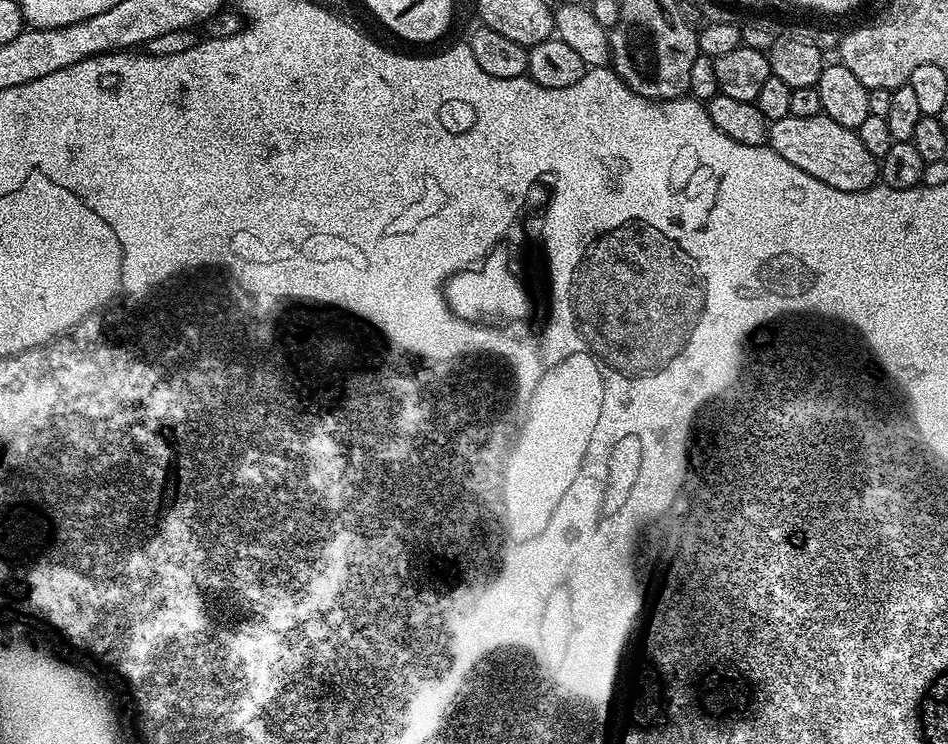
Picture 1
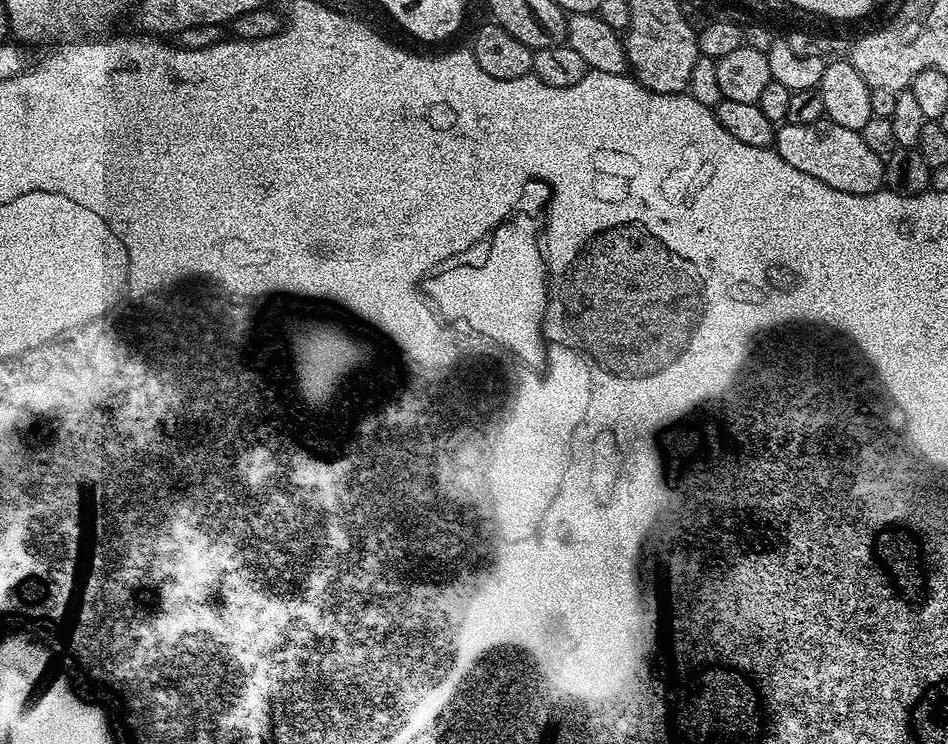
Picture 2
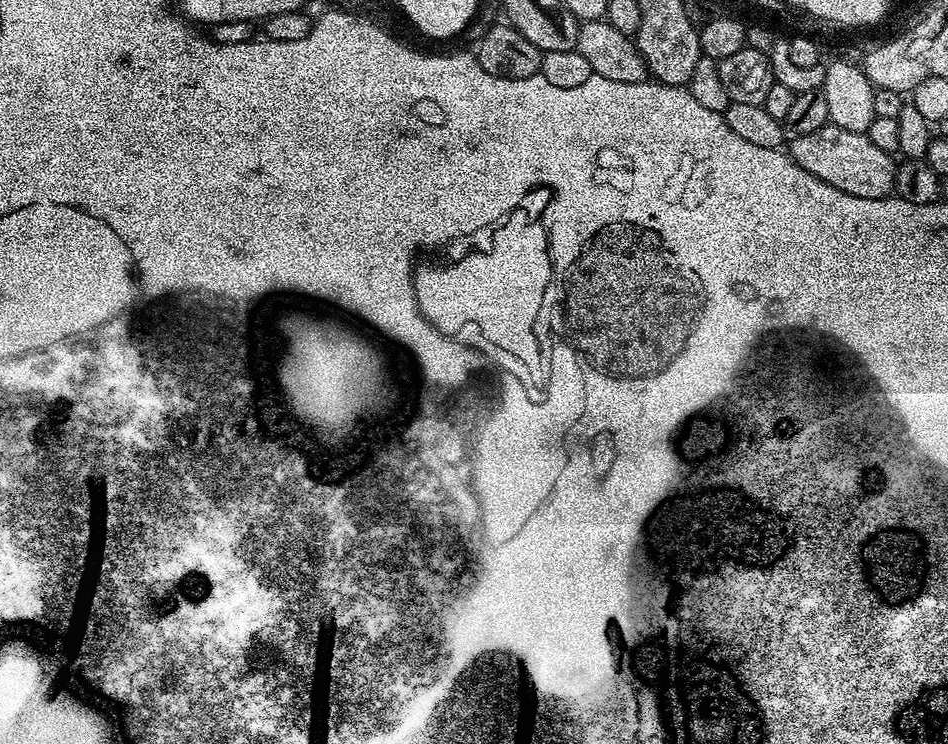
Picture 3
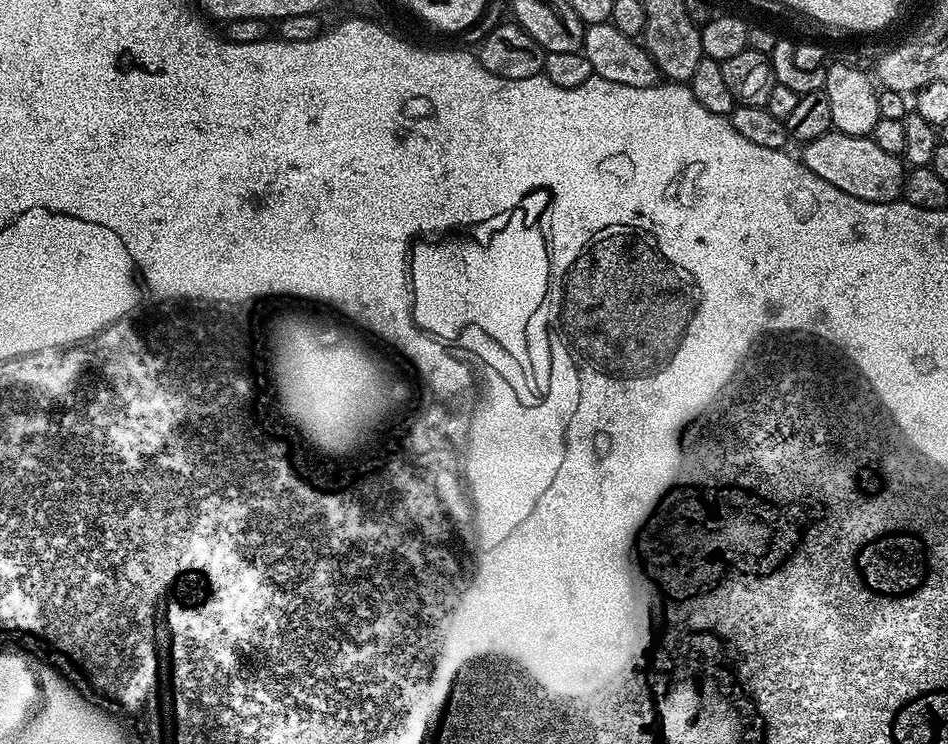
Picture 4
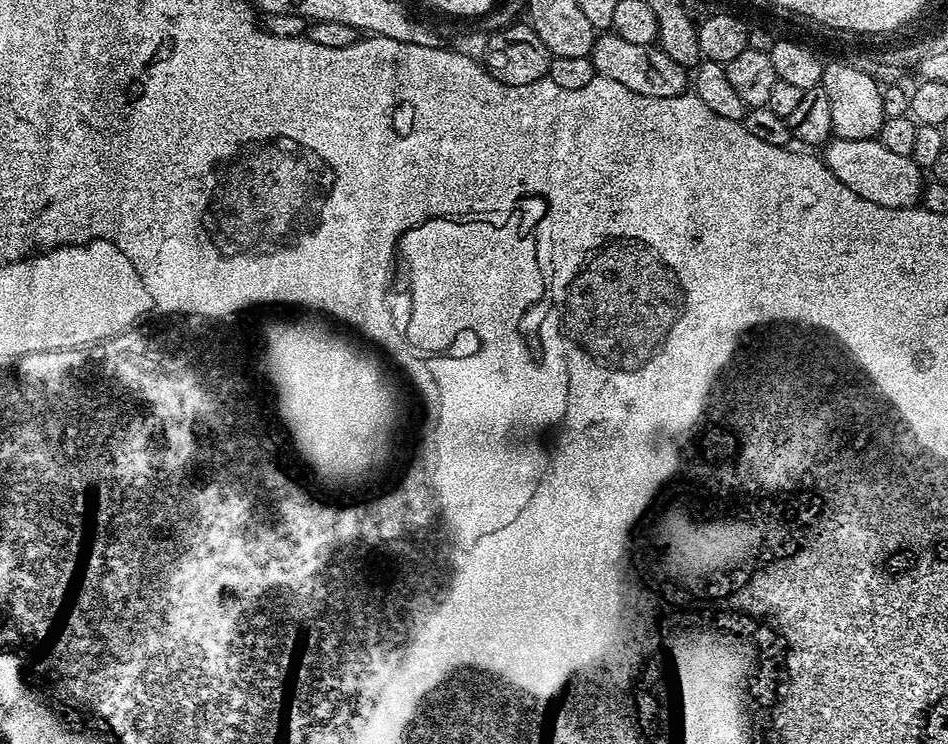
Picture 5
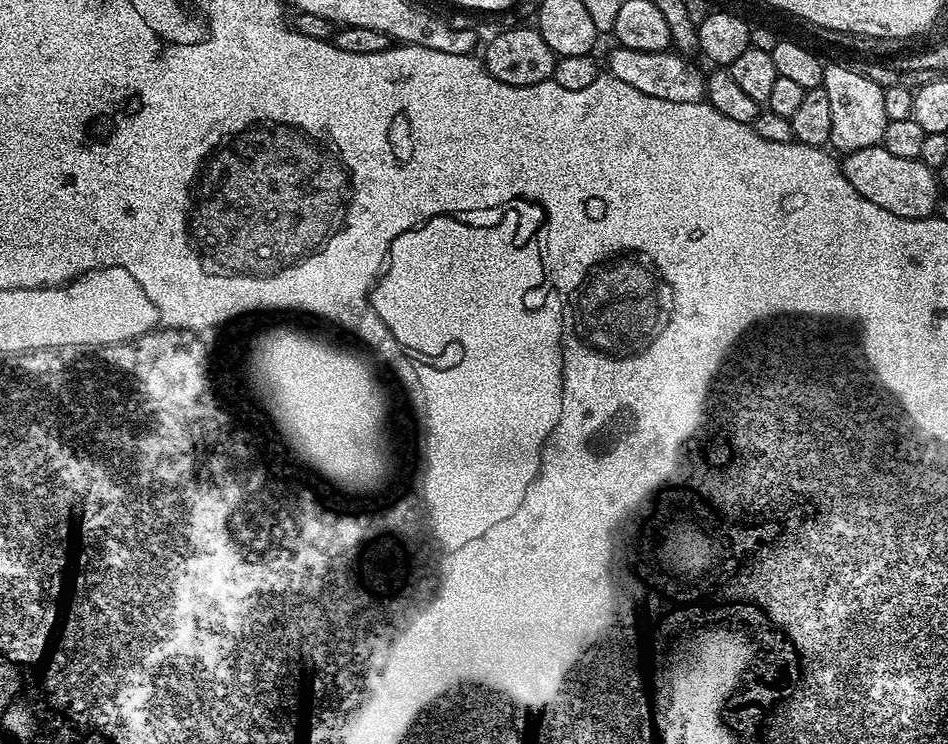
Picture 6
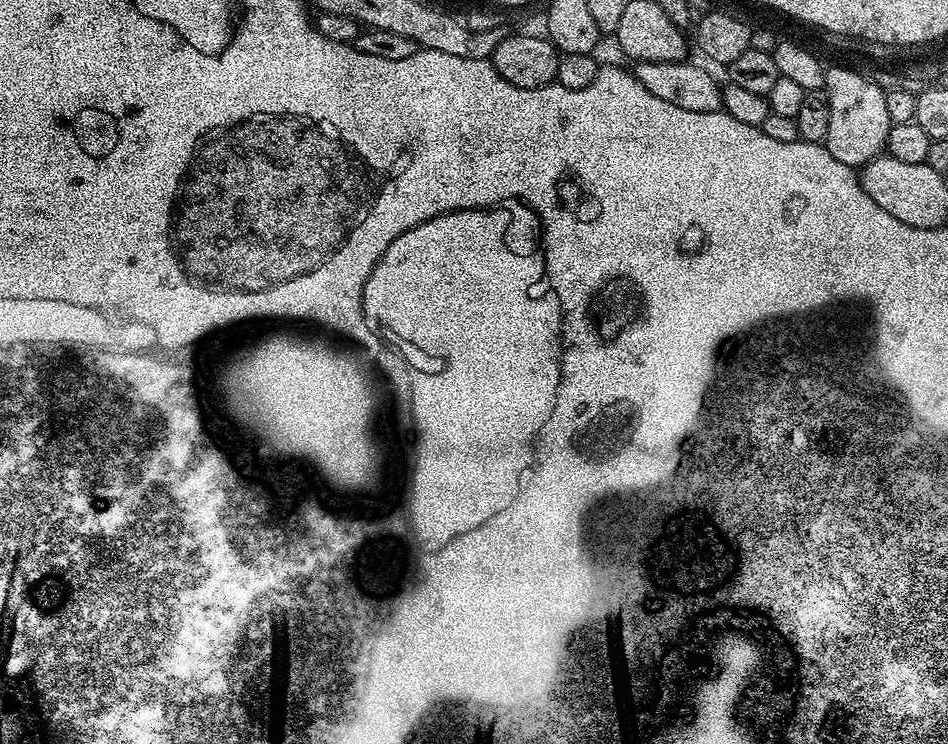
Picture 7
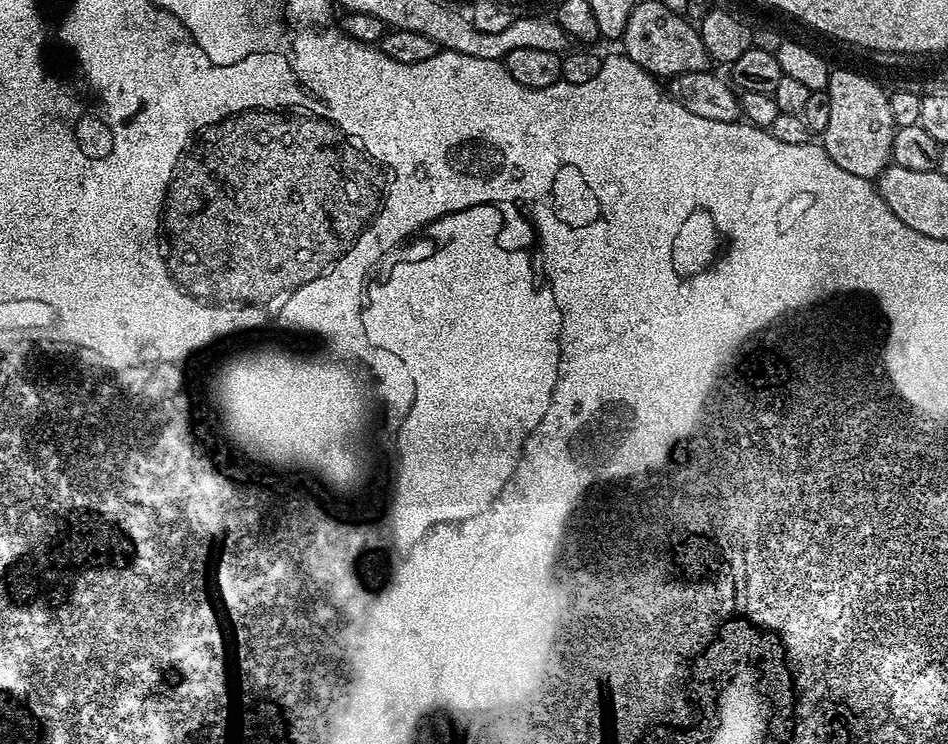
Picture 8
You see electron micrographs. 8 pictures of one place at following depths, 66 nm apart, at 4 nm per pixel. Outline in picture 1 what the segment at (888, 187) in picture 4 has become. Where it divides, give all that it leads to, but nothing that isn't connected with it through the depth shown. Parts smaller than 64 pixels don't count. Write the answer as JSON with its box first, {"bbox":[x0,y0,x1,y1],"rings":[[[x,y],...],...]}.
{"bbox":[767,114,880,192],"rings":[[[823,114],[808,118],[790,115],[771,121],[767,147],[772,148],[774,154],[786,158],[786,162],[798,166],[798,170],[806,170],[810,178],[818,178],[818,182],[834,186],[834,190],[861,192],[873,187],[880,175],[877,157],[872,156],[866,146],[862,146],[859,135],[851,128],[838,126],[838,122]]]}

